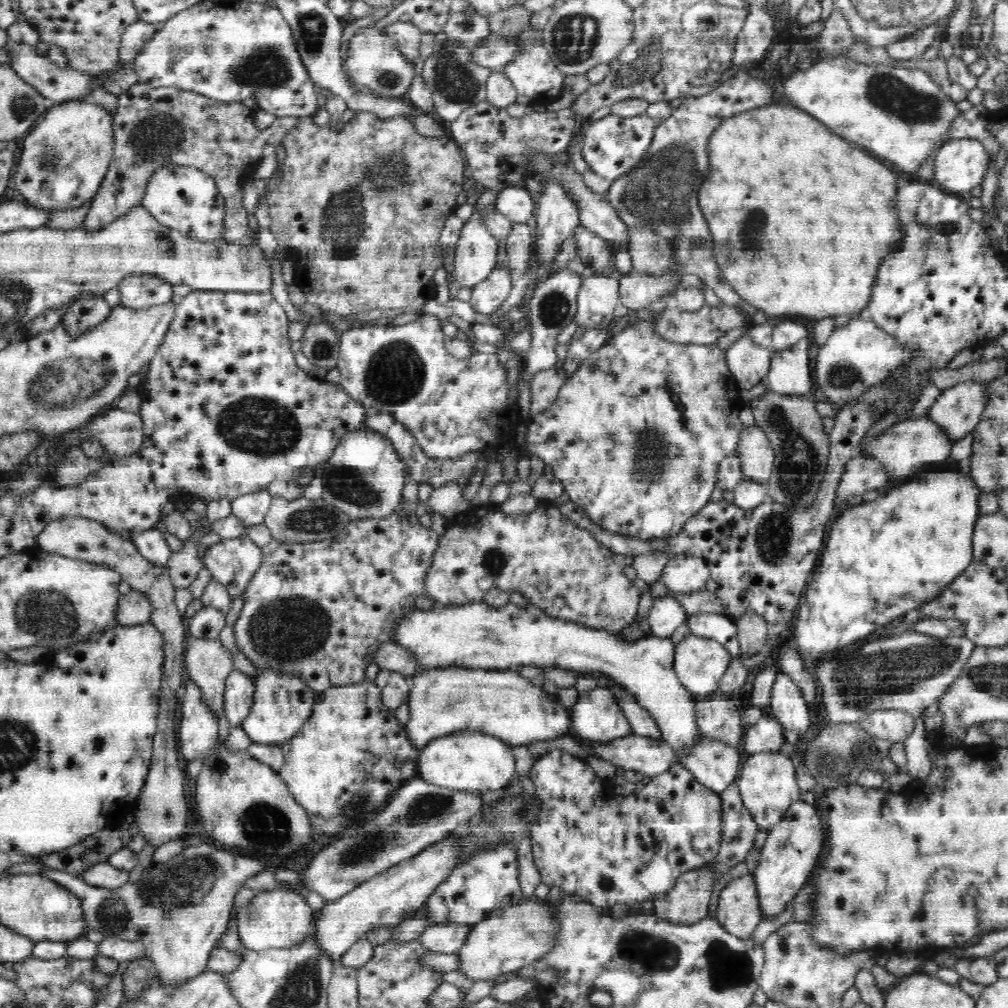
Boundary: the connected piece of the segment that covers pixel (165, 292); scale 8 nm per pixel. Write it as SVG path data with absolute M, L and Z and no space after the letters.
M134 274L124 278L117 288L121 305L131 309L150 308L171 302L172 285L152 274Z

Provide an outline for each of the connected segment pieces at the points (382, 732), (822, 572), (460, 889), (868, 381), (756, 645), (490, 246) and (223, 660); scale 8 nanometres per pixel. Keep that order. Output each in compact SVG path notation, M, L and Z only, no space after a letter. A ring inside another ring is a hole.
M366 679L365 682L351 684L346 687L332 687L329 688L328 691L324 691L320 694L314 704L312 714L302 725L300 732L281 747L285 761L278 773L280 777L282 777L283 782L286 783L287 790L290 791L295 802L306 809L311 827L314 828L315 832L320 834L324 833L329 836L345 834L348 828L356 827L360 823L364 823L364 820L368 819L370 813L380 811L381 808L389 802L390 798L400 790L402 783L408 782L408 780L412 779L412 776L416 774L416 758L419 757L418 749L416 749L416 747L410 743L410 739L407 738L406 727L400 726L396 719L395 712L392 712L384 706L380 687L378 687L375 682L369 681L368 679Z
M954 470L932 471L927 478L910 480L909 483L901 485L898 488L881 491L880 497L875 502L864 503L851 509L841 509L831 521L827 533L828 538L824 541L823 549L820 553L819 564L816 566L811 580L805 587L804 598L806 599L806 604L802 604L800 612L796 612L798 615L796 626L798 628L796 628L796 636L794 638L798 648L802 650L800 652L802 658L808 658L808 660L828 659L824 658L824 656L828 656L830 652L834 652L838 648L844 650L844 648L848 647L848 644L868 638L876 628L892 622L894 618L905 616L906 612L910 612L910 610L918 610L924 603L928 603L929 600L938 596L940 592L949 587L949 584L960 577L962 572L965 572L966 568L974 562L972 536L974 526L981 515L979 497L982 491L972 480L971 476L962 474L960 471L954 472Z
M516 842L496 848L480 850L472 860L460 860L442 884L435 888L427 897L426 912L427 923L458 924L470 926L481 923L494 911L509 907L512 904L522 904L520 884L518 884L518 862L516 862Z
M856 317L849 320L844 326L835 328L828 340L818 347L816 354L816 382L827 401L835 408L850 406L852 401L870 387L877 385L883 378L892 372L912 356L910 350L899 346L894 335L886 334L874 321Z
M748 610L736 620L740 654L754 656L764 648L769 624L755 612Z
M479 211L463 223L455 246L453 270L461 287L474 288L496 266L498 241L483 224Z
M188 635L185 640L184 662L189 680L201 688L204 700L216 715L223 712L226 677L234 670L230 654L219 639Z

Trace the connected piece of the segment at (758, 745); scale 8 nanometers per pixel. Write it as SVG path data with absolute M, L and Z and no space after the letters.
M763 714L756 724L746 727L741 750L746 750L750 755L765 752L780 752L786 743L783 734L785 730L776 717Z

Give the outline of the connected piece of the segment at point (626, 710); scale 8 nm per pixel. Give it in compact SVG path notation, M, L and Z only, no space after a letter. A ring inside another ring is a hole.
M608 682L606 687L614 693L614 698L620 706L621 712L630 722L632 733L638 736L648 737L654 740L661 739L661 730L658 728L657 722L649 715L649 713L637 704L637 699L633 694L619 687L613 687L616 683Z

